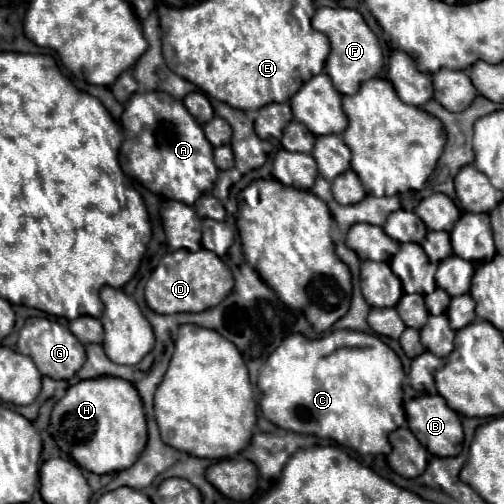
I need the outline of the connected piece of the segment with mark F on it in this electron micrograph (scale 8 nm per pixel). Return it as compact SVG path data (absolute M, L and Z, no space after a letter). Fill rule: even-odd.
M322 7L312 17L312 27L330 39L332 51L326 61L326 73L332 77L332 83L336 85L336 89L342 95L354 95L358 91L360 83L364 83L380 73L380 69L384 65L380 43L358 11L342 9L342 7L340 9Z

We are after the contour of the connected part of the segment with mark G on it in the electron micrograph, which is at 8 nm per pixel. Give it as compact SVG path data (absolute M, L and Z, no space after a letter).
M32 317L32 319L26 321L26 325L22 327L20 337L18 337L18 351L32 357L38 371L46 377L52 377L52 379L70 381L86 361L86 349L70 333L70 329L58 321L48 321L48 319L42 319L42 317Z

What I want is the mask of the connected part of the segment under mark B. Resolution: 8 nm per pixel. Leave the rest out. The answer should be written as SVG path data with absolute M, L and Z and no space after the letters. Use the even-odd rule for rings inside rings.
M440 395L414 397L412 401L408 401L404 405L404 411L406 411L406 419L410 430L420 444L427 451L430 451L432 455L436 455L436 457L452 457L452 455L458 455L462 451L464 433L462 433L460 415L456 411L448 409L444 397L440 397Z

